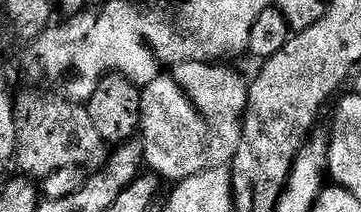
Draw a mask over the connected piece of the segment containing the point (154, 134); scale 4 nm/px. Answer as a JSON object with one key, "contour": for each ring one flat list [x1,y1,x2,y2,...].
{"contour":[[180,62,142,90,142,157,159,179,177,184,234,161,246,117,248,82,222,65]]}

